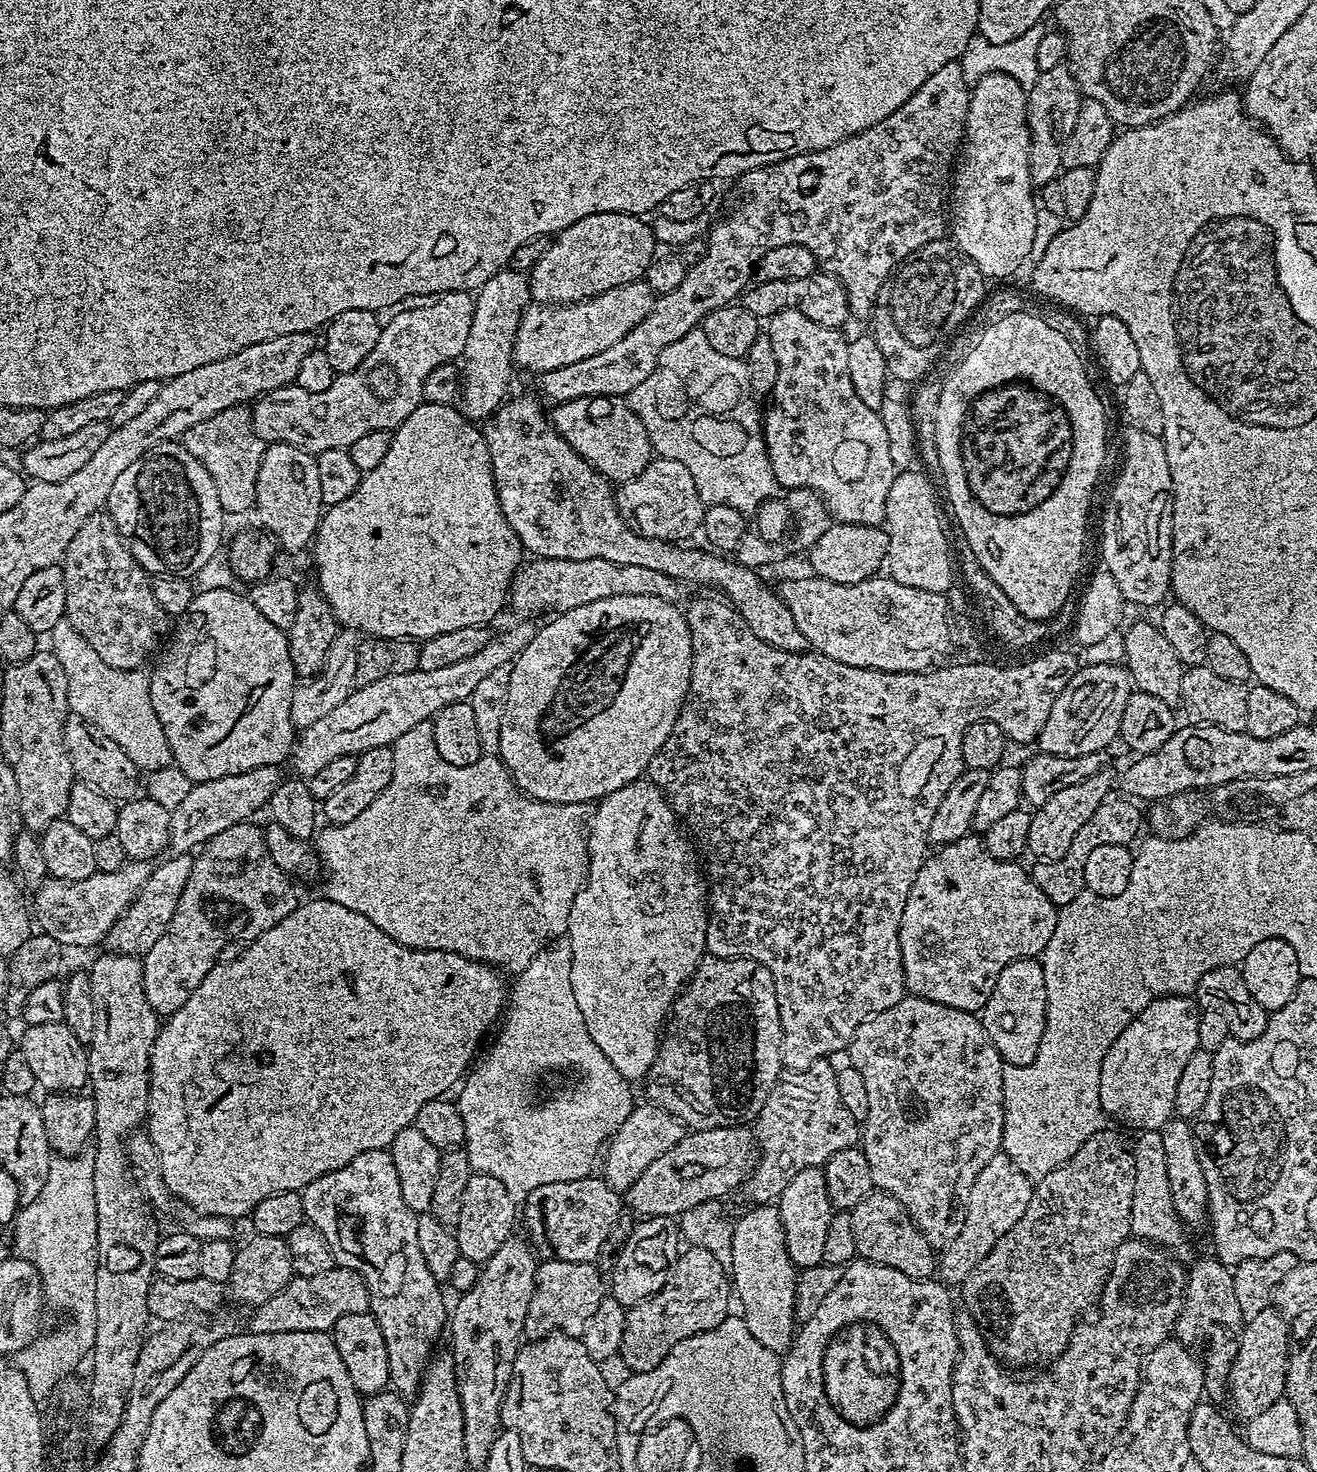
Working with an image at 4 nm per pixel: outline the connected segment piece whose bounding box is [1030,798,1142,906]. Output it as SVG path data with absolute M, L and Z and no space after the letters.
M1109 798L1102 806L1098 806L1098 810L1094 810L1094 818L1090 818L1090 822L1086 822L1086 826L1078 830L1074 842L1070 842L1070 850L1066 850L1066 854L1062 854L1060 860L1046 860L1031 865L1032 881L1036 883L1038 890L1042 890L1042 894L1046 894L1046 898L1050 898L1052 904L1057 906L1069 904L1074 902L1074 898L1078 898L1080 892L1085 891L1084 867L1090 850L1107 844L1131 845L1132 839L1139 834L1140 824L1142 828L1142 812L1136 809L1139 807L1131 799L1116 799Z

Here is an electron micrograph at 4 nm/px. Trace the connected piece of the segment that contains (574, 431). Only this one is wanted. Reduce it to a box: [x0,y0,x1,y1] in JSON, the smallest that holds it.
[550,396,654,482]

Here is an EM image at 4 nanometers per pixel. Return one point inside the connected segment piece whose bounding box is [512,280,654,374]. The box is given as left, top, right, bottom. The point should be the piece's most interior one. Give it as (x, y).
(549, 336)

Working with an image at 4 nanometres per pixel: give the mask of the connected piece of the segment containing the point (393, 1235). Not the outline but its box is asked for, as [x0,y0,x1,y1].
[302,1148,450,1398]

